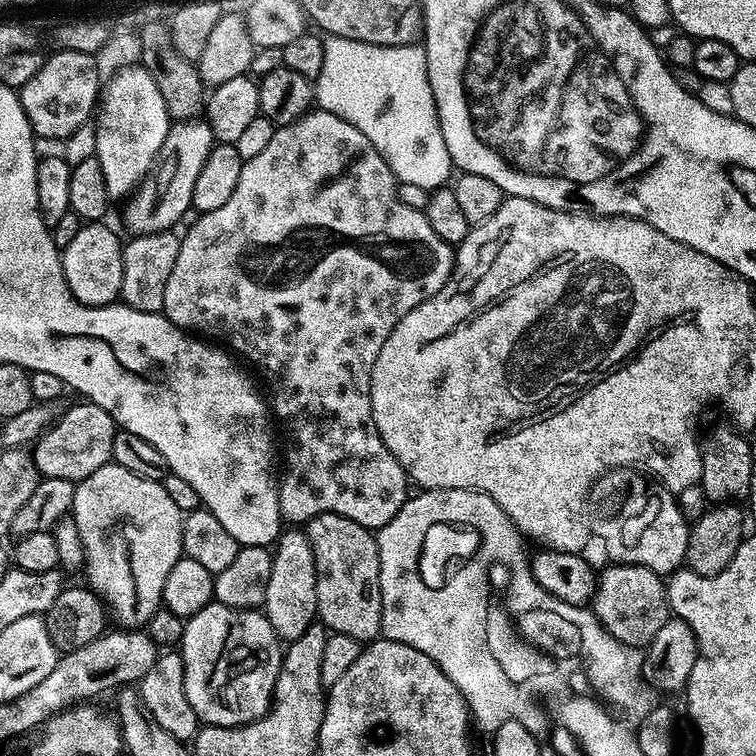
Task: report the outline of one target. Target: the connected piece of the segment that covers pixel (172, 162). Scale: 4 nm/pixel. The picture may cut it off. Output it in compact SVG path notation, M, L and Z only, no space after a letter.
M203 119L178 120L169 127L166 142L162 142L162 150L158 150L152 169L127 197L124 224L132 236L158 234L177 227L175 224L192 208L194 181L213 147L212 131Z

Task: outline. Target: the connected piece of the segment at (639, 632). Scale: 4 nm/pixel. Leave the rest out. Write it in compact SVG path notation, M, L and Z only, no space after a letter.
M613 563L608 567L612 568L599 573L596 594L590 601L591 611L600 625L614 638L618 638L620 644L647 649L654 634L658 634L658 630L662 630L662 626L666 626L670 619L665 577L637 564Z

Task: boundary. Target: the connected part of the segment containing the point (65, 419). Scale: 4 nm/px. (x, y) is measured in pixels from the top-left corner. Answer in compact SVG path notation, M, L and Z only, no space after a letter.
M79 402L73 408L59 413L58 419L39 439L34 448L36 467L46 478L62 478L79 482L90 478L94 470L106 466L112 460L117 426L102 410L102 406L91 402Z

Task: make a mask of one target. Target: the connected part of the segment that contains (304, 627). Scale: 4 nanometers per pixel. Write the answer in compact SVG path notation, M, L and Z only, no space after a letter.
M281 531L280 538L276 541L272 552L270 580L266 586L266 596L262 605L265 618L270 622L270 626L274 626L281 641L291 642L302 634L306 634L309 626L317 619L317 602L314 552L308 541L307 531Z

